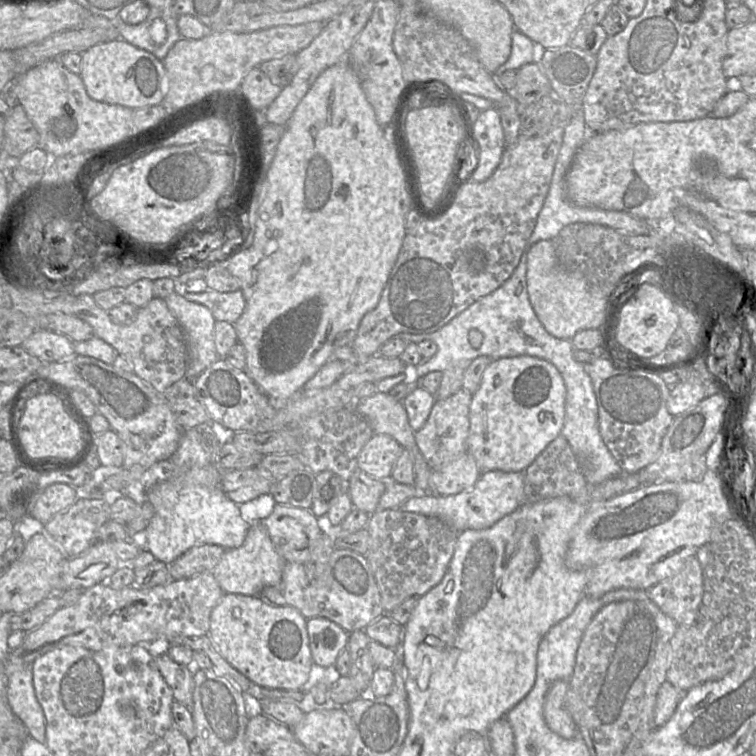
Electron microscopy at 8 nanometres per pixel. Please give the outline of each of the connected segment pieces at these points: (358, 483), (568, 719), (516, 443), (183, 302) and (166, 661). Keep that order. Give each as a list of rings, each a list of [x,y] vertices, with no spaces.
[[[357,469],[347,481],[347,493],[353,507],[368,514],[377,510],[380,497],[385,492],[386,480],[379,480]]]
[[[557,680],[553,682],[545,696],[543,714],[547,726],[565,739],[579,735],[578,728],[566,707],[568,682]]]
[[[525,355],[493,360],[483,372],[480,385],[472,395],[467,453],[474,457],[482,473],[491,470],[523,472],[561,434],[565,417],[565,398],[564,380],[552,363]]]
[[[177,292],[165,301],[186,336],[187,370],[184,378],[194,380],[219,358],[214,343],[216,320],[206,306],[191,302]]]
[[[168,654],[155,658],[156,666],[171,688],[174,700],[190,708],[193,703],[193,667],[186,667],[173,661]]]

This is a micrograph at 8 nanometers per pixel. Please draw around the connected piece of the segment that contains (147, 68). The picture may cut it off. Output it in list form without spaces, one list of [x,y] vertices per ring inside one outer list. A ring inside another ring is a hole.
[[[122,38],[98,43],[83,52],[80,77],[92,99],[108,104],[138,109],[158,105],[166,97],[166,70],[163,62]]]

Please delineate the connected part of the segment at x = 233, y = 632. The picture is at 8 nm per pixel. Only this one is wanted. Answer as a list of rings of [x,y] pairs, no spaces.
[[[224,593],[218,604],[214,607],[210,616],[210,628],[208,636],[220,652],[221,656],[237,671],[243,674],[250,681],[258,684],[260,686],[270,688],[270,689],[280,689],[280,690],[300,690],[304,687],[309,679],[310,672],[314,665],[310,646],[309,637],[307,632],[307,619],[294,607],[292,606],[281,606],[276,605],[262,599],[260,596],[247,596],[242,594],[232,594]]]

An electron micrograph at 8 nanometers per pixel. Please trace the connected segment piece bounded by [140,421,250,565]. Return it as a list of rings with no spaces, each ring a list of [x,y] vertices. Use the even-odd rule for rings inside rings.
[[[213,421],[183,430],[178,449],[170,457],[179,468],[179,475],[154,485],[148,492],[148,500],[154,507],[154,516],[140,540],[143,547],[157,560],[170,565],[187,550],[202,544],[219,545],[225,549],[238,548],[243,544],[250,525],[242,519],[239,505],[230,500],[221,489],[221,476],[226,471],[216,467],[217,454],[225,442],[231,441],[233,433],[235,432]]]

